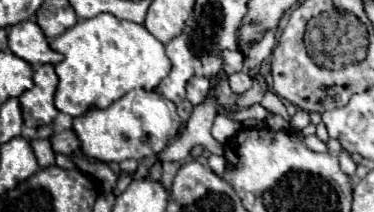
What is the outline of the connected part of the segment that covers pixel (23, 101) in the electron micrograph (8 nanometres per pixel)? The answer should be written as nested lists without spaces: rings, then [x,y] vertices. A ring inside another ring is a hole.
[[[42,64],[34,70],[34,88],[18,98],[24,124],[28,128],[50,124],[58,116],[58,110],[54,106],[56,86],[58,86],[58,76],[52,64]]]

